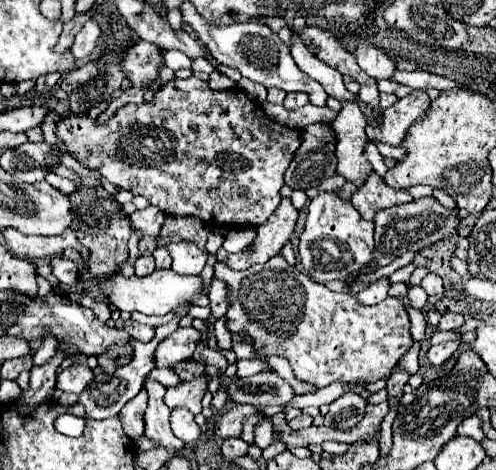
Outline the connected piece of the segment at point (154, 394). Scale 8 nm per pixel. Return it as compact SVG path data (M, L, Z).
M152 377L144 379L144 389L148 391L148 407L144 413L144 423L146 423L146 437L154 439L160 443L160 447L170 447L176 451L184 449L182 439L178 439L172 431L170 431L170 409L164 405L164 393L166 387L162 383L158 383Z

